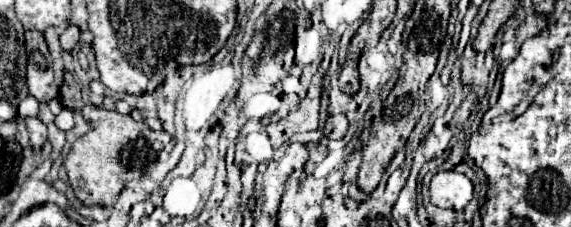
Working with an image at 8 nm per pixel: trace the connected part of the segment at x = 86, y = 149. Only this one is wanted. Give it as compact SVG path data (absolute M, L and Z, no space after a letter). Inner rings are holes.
M64 74L64 84L60 88L60 102L66 108L80 108L84 118L92 124L92 130L80 136L68 156L66 156L66 170L70 178L70 186L74 188L76 198L84 206L112 206L114 198L120 190L130 182L138 180L146 170L150 160L154 162L158 152L168 142L166 132L154 132L144 122L132 120L132 116L124 116L120 112L108 112L104 108L86 106L80 96L80 88L74 82L72 74Z

